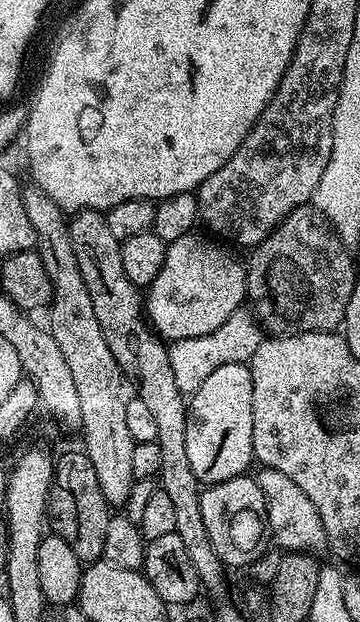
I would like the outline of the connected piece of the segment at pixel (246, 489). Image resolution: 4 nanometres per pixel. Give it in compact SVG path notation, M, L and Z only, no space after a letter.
M241 476L213 486L204 486L200 492L200 511L202 524L206 524L206 536L210 536L210 544L214 552L218 552L225 567L251 567L252 562L264 553L264 538L266 542L269 537L266 500L255 477Z

